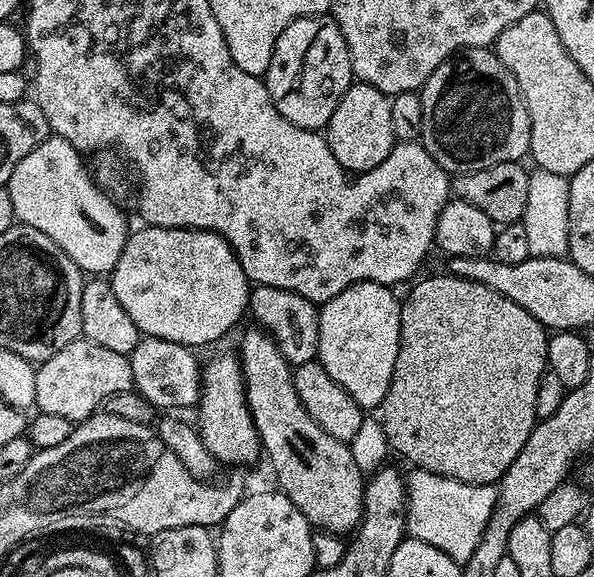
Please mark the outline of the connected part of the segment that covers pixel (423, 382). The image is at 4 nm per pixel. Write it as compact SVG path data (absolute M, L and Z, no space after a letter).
M444 274L444 276L427 276L424 280L416 279L410 285L411 293L401 300L399 317L401 330L399 331L399 349L397 362L393 366L393 378L389 382L389 390L385 394L381 405L381 423L383 433L392 453L404 456L411 466L421 470L429 470L433 474L441 474L445 478L453 478L457 482L470 484L498 485L499 479L513 466L513 458L521 454L521 446L529 442L529 434L537 423L537 382L541 382L544 372L548 371L547 342L548 329L543 327L529 310L521 310L517 302L505 298L497 290L489 290L489 286L481 286L481 282L466 280L460 276Z

